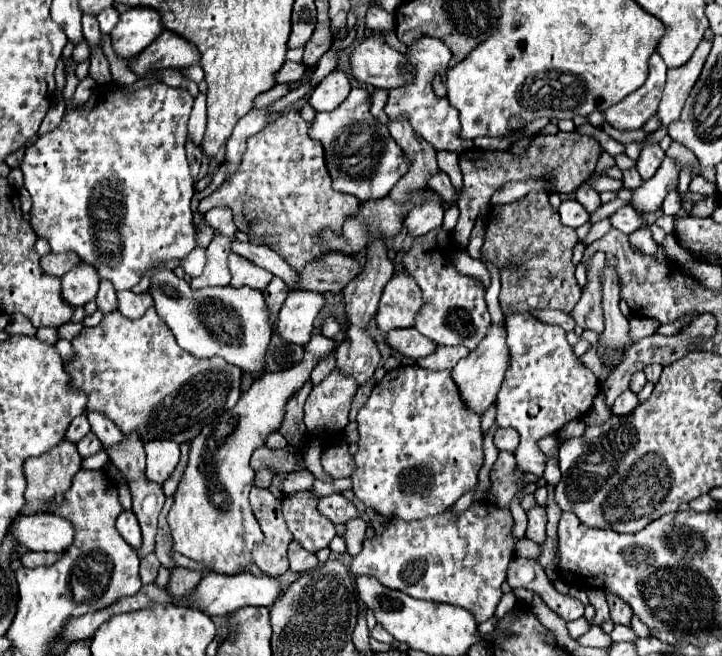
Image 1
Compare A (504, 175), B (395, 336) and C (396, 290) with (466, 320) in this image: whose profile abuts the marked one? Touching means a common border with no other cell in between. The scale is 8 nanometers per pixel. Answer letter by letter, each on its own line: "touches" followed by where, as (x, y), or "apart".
A: touches (453, 242)
B: touches (425, 335)
C: touches (421, 294)

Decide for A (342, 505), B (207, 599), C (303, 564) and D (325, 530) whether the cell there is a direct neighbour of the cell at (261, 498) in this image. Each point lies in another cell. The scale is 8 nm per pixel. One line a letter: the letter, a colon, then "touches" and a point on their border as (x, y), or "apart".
A: apart
B: touches (271, 575)
C: touches (287, 555)
D: touches (285, 521)

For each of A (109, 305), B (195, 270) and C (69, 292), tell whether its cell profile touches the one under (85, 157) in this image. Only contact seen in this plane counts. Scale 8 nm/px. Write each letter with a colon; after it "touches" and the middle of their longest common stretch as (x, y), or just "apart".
A: touches (109, 284)
B: touches (188, 253)
C: touches (92, 267)

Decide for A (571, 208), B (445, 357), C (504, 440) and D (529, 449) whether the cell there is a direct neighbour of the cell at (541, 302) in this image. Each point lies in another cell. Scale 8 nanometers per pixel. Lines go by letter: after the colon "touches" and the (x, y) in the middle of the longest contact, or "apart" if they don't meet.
A: touches (562, 222)
B: apart
C: apart
D: touches (518, 312)

